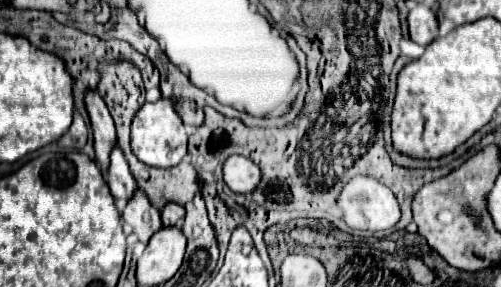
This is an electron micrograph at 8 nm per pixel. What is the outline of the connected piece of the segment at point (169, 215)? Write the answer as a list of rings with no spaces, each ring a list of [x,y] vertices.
[[[166,204],[166,208],[162,210],[162,222],[164,226],[174,226],[178,220],[184,218],[184,208],[178,204]]]

